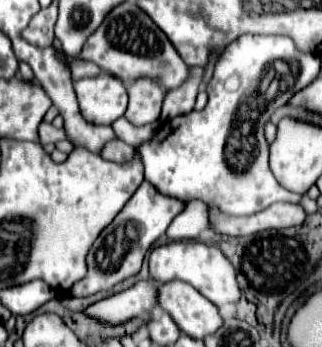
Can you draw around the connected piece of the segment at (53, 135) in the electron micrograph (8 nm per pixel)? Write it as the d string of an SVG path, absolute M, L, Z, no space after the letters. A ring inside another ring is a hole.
M40 123L40 143L42 145L48 145L48 143L58 143L62 139L68 139L66 131L64 129L56 129L52 123Z

